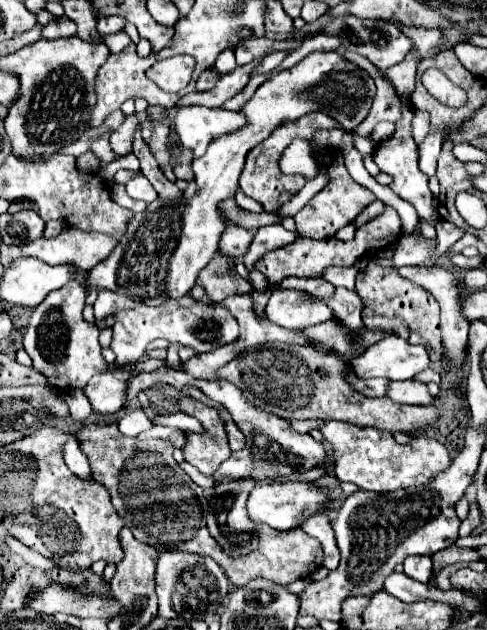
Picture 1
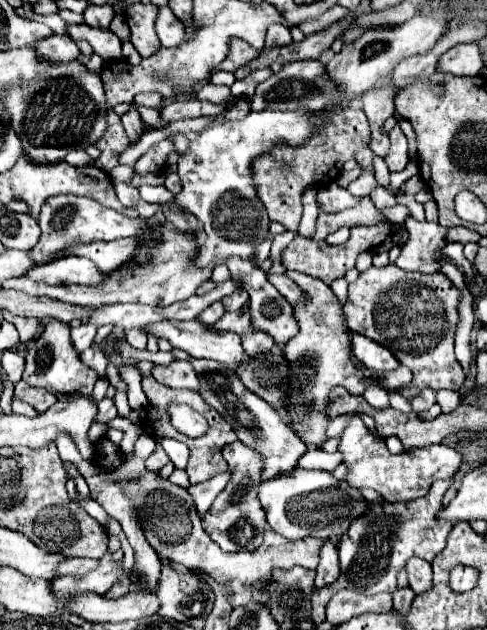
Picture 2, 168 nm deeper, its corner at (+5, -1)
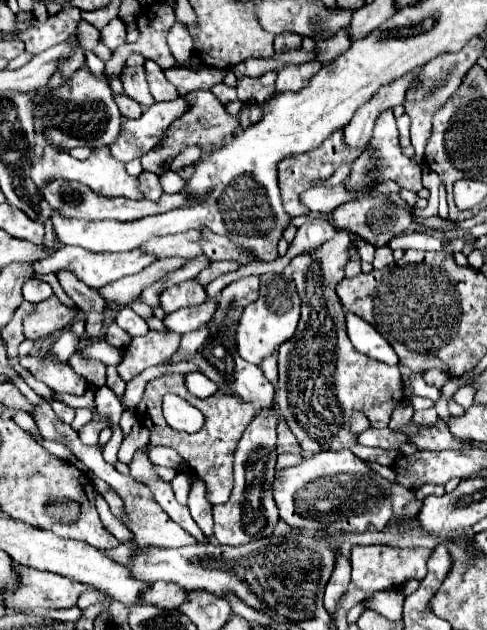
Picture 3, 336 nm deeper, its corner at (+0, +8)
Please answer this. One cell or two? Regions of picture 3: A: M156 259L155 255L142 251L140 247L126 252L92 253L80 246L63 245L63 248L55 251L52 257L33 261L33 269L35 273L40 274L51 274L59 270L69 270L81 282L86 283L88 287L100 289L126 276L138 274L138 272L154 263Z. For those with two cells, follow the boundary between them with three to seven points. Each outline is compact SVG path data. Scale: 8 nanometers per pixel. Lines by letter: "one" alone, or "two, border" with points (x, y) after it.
A: one

